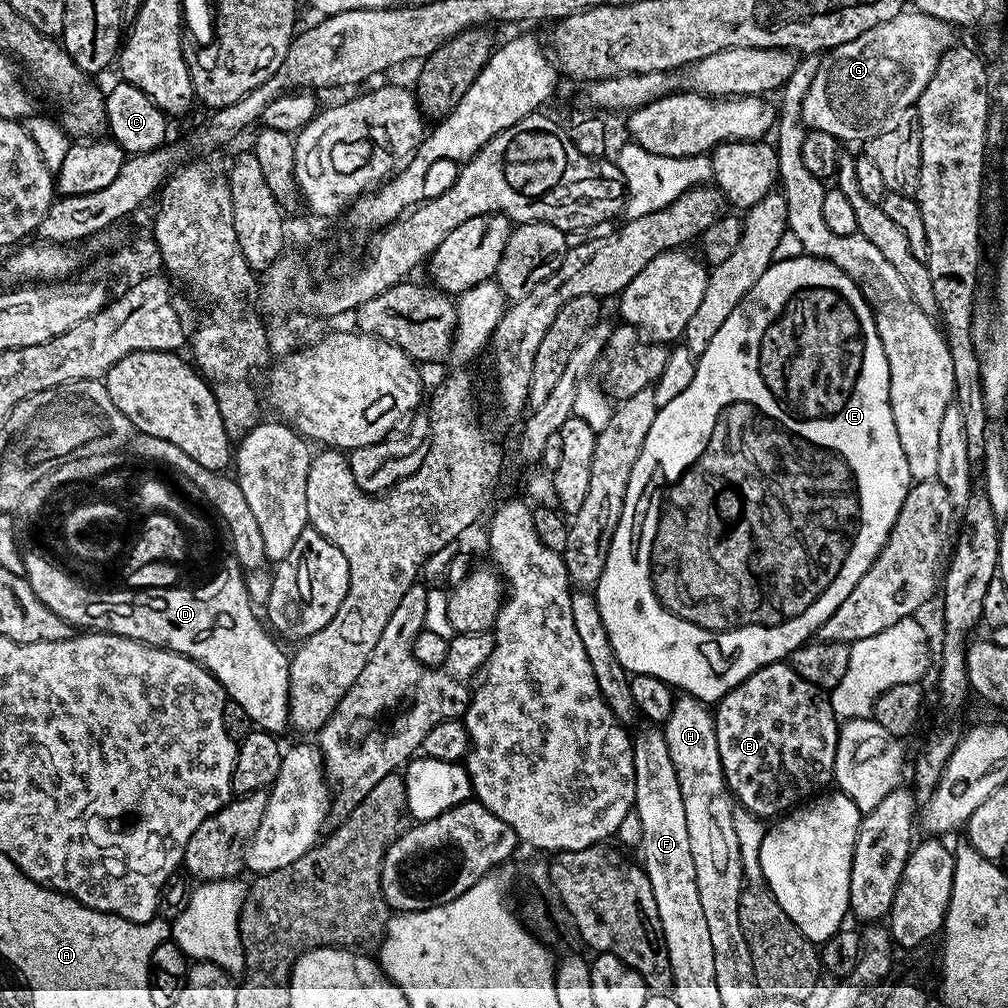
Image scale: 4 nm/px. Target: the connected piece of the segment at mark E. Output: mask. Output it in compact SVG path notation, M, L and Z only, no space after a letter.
M807 254L799 255L793 260L777 259L764 271L762 278L754 282L746 298L742 298L742 302L734 306L730 318L722 322L718 334L710 338L710 346L706 346L706 350L698 357L694 370L694 382L690 382L690 386L686 386L686 390L682 390L678 398L673 398L671 402L666 402L666 406L656 409L654 426L650 426L650 434L646 434L646 442L642 442L642 454L638 454L638 462L634 462L634 470L630 470L630 482L626 486L626 498L622 502L618 526L614 530L610 550L606 554L606 566L602 570L600 581L594 586L596 605L602 614L606 634L610 634L610 646L614 646L614 654L622 667L630 674L653 676L659 680L665 680L667 684L672 685L673 689L705 702L719 702L727 692L737 688L743 680L750 678L760 668L791 657L794 649L815 637L822 622L826 622L826 618L830 618L830 614L834 614L838 606L846 602L846 594L850 594L850 590L858 586L862 574L870 570L874 558L882 550L902 510L902 502L906 502L909 488L914 483L910 466L906 464L906 454L902 452L902 442L898 442L898 430L894 430L894 414L890 410L890 366L886 362L886 350L882 350L882 342L878 338L878 330L870 306L864 300L858 286L847 274L838 270L838 266L834 266L829 260L818 260Z

